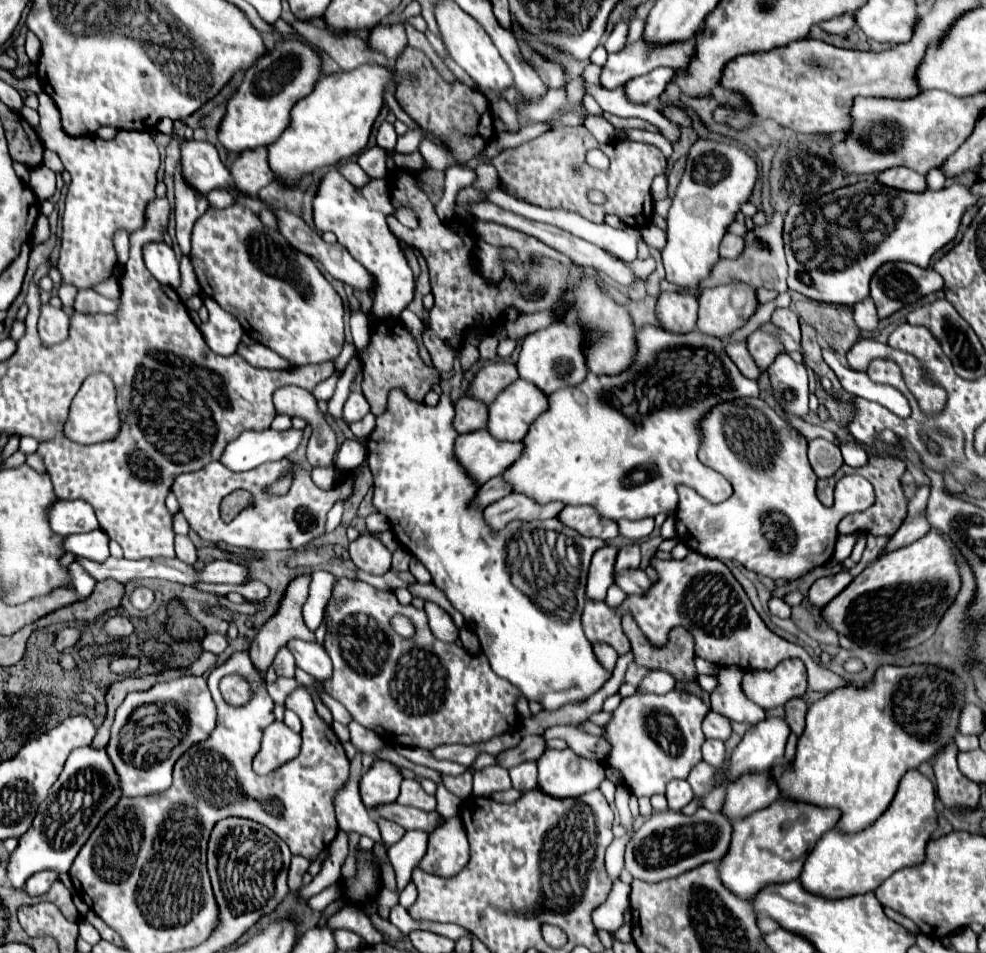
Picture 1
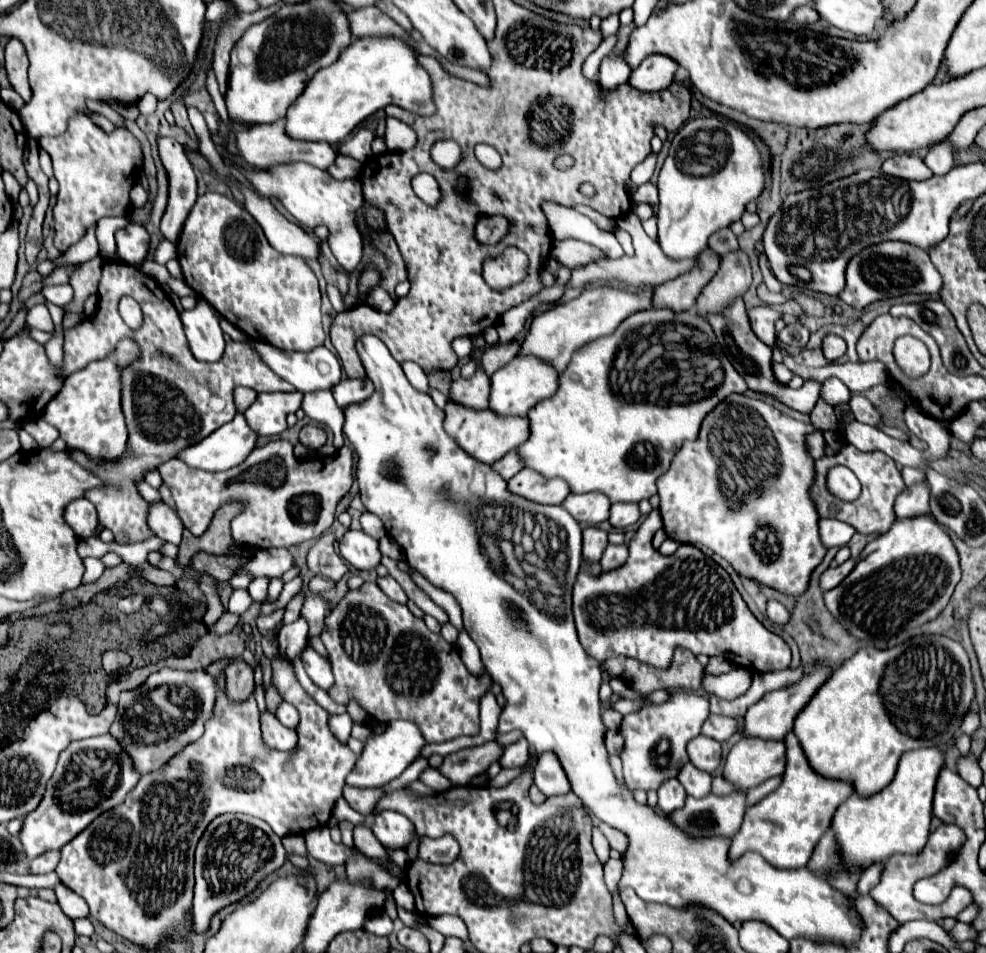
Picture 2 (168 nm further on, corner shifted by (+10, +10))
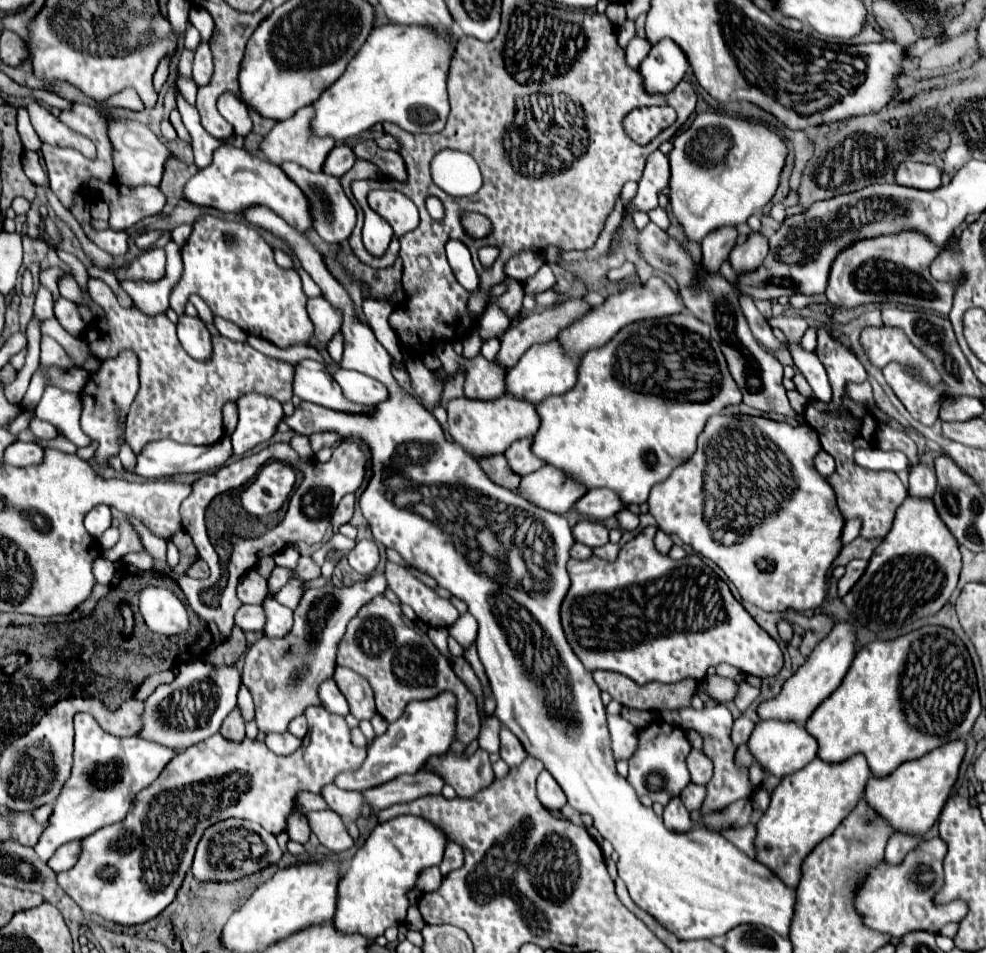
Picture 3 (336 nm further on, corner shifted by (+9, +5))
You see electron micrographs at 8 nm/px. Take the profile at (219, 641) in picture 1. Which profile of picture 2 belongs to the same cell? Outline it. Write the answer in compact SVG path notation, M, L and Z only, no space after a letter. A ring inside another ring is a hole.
M225 612L225 614L215 622L215 624L211 624L211 626L207 626L207 628L209 628L211 634L223 636L223 634L231 632L233 626L235 626L237 622L239 622L239 616L237 616L237 614L229 614L229 612Z

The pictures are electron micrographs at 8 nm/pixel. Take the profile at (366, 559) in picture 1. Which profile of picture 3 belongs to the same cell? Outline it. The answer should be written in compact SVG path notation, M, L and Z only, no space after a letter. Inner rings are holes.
M362 539L356 543L356 547L348 553L348 563L354 571L362 573L362 575L370 575L372 571L376 571L378 563L380 563L380 549L374 541Z

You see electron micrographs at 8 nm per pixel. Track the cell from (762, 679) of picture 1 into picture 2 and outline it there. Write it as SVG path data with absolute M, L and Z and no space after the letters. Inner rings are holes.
M737 666L727 674L705 678L703 688L707 694L715 694L725 700L733 700L733 698L745 694L749 690L751 682L753 682L753 674L747 668Z

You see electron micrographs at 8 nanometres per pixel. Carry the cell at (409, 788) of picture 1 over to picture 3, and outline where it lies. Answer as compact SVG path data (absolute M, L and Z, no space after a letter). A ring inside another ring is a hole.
M434 866L425 869L418 875L416 882L416 888L424 891L424 893L432 893L432 891L438 891L438 887L441 885L442 874L438 866Z

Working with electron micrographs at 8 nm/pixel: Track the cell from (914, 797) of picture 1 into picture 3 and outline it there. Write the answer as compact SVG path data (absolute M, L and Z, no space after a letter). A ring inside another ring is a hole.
M956 739L946 745L940 745L938 749L926 753L920 759L902 763L886 777L870 775L864 791L866 801L870 801L870 807L878 809L878 813L882 813L882 817L886 817L886 821L890 821L890 825L896 831L914 833L922 837L934 825L942 807L946 805L958 779L964 753L966 753L966 741Z

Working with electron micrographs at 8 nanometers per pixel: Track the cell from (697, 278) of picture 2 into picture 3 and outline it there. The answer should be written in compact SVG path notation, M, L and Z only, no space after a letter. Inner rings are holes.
M718 227L702 241L702 267L706 273L716 273L736 245L736 227Z

